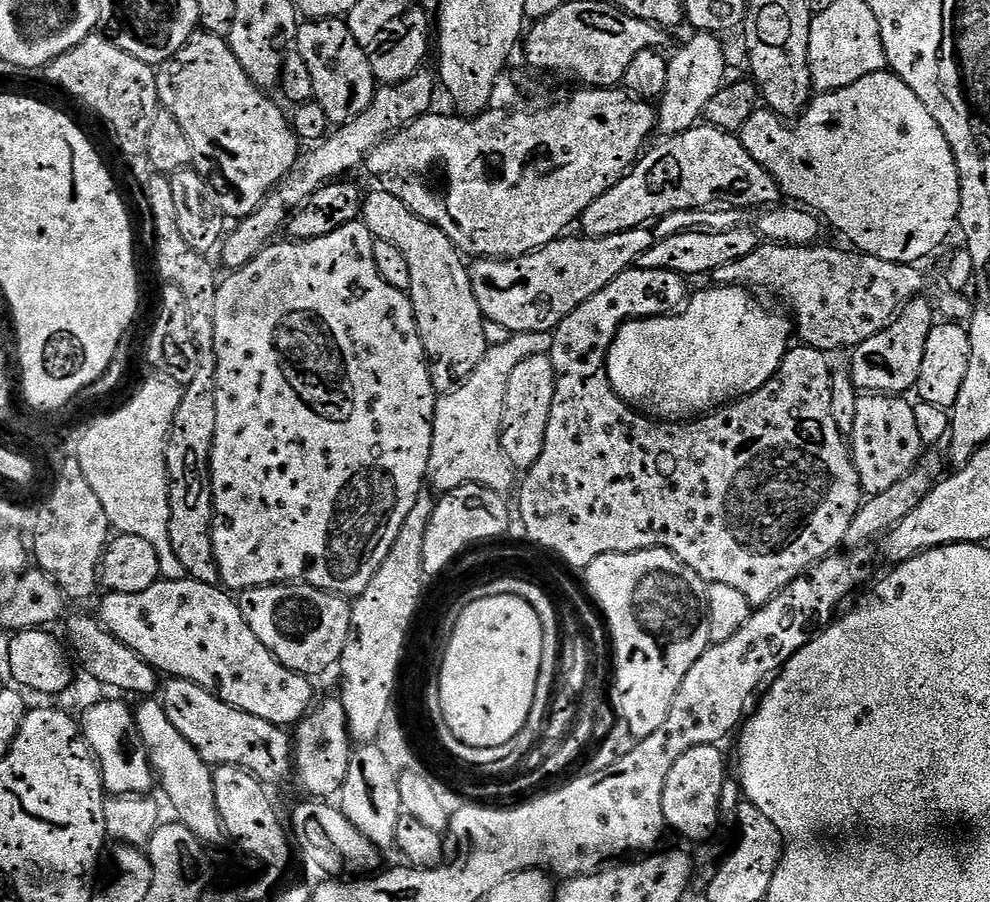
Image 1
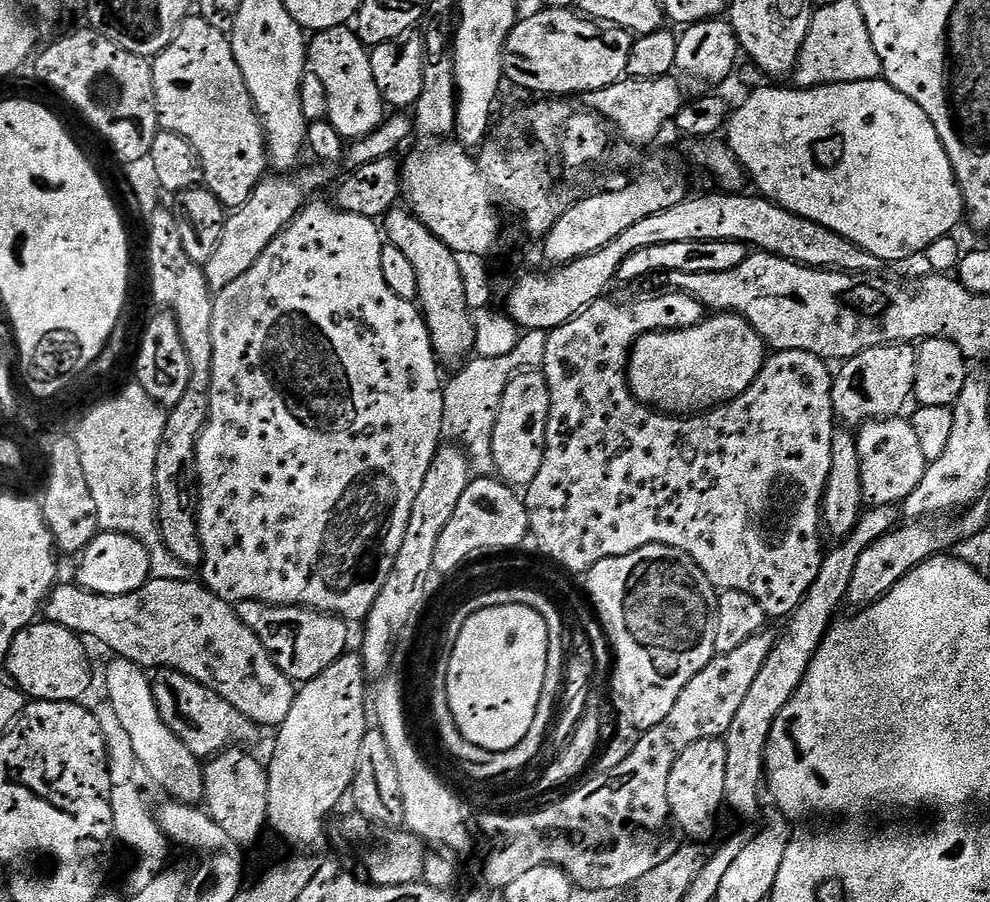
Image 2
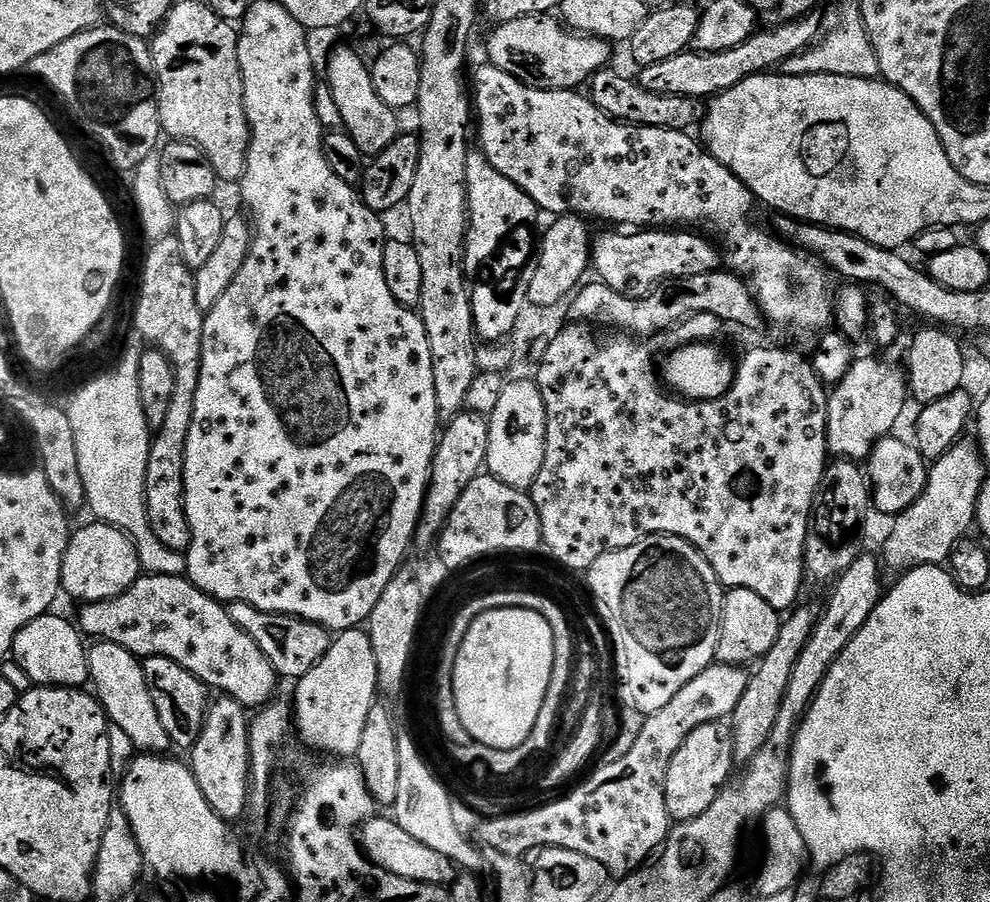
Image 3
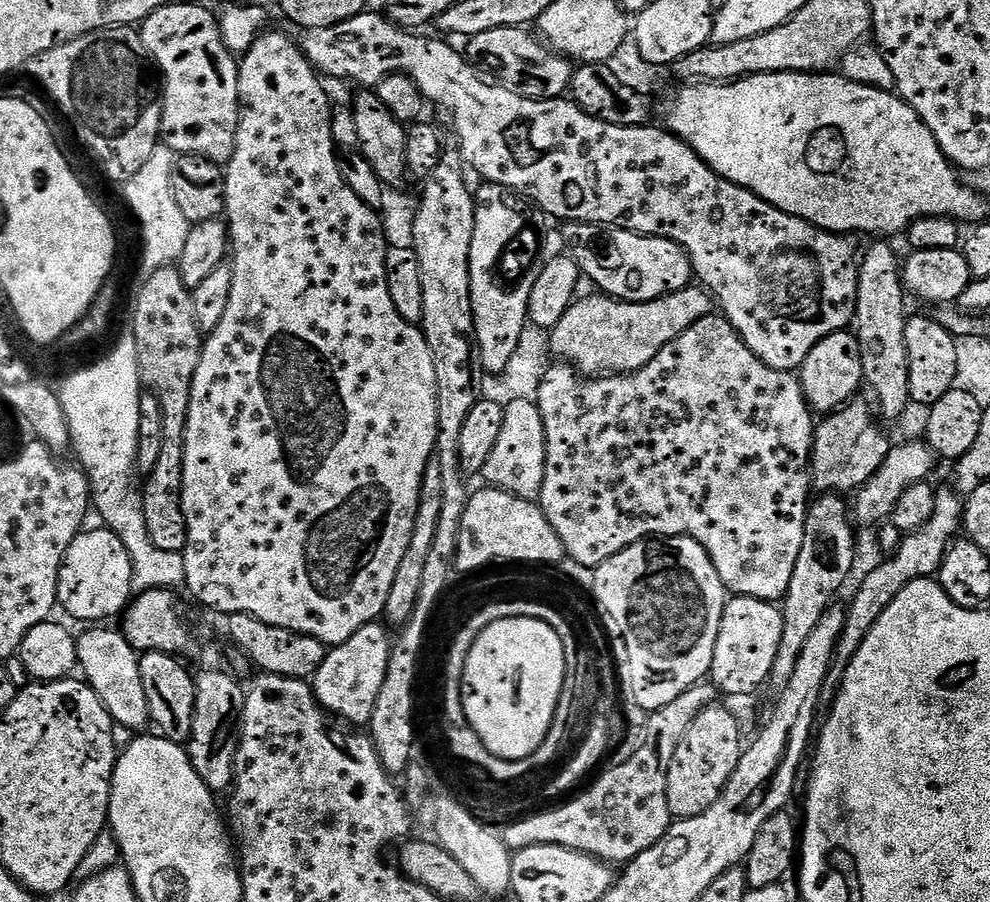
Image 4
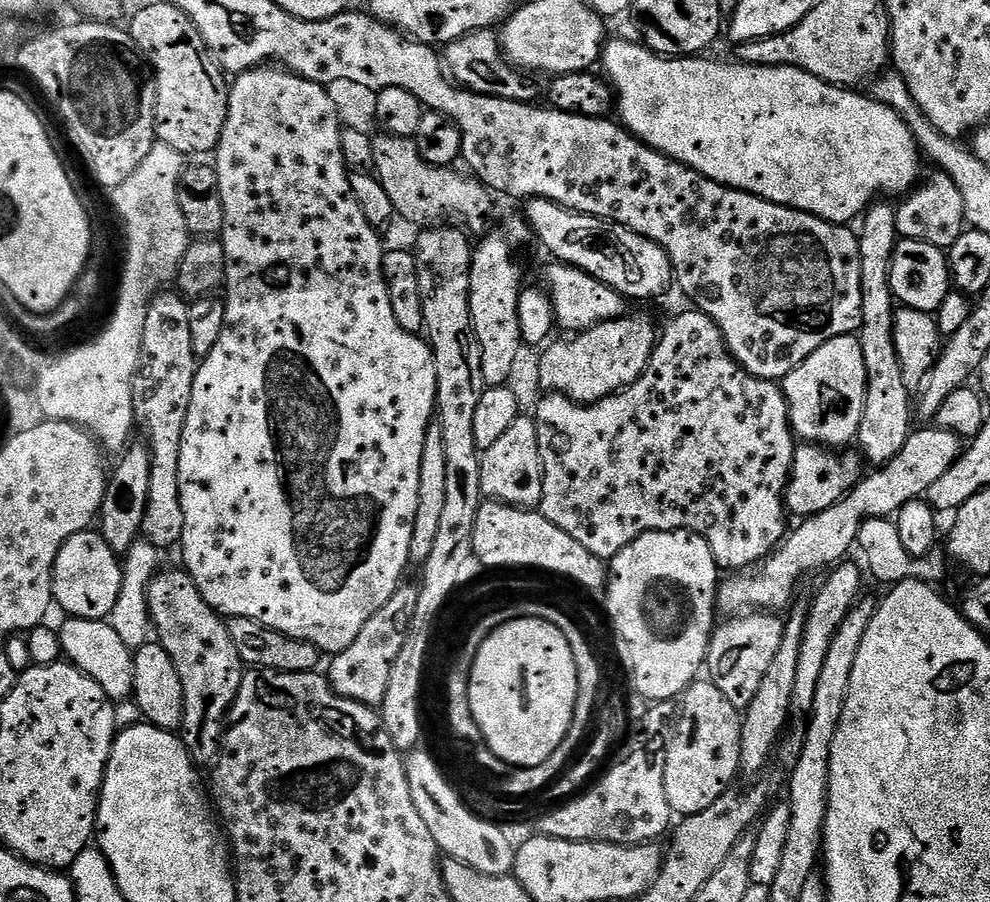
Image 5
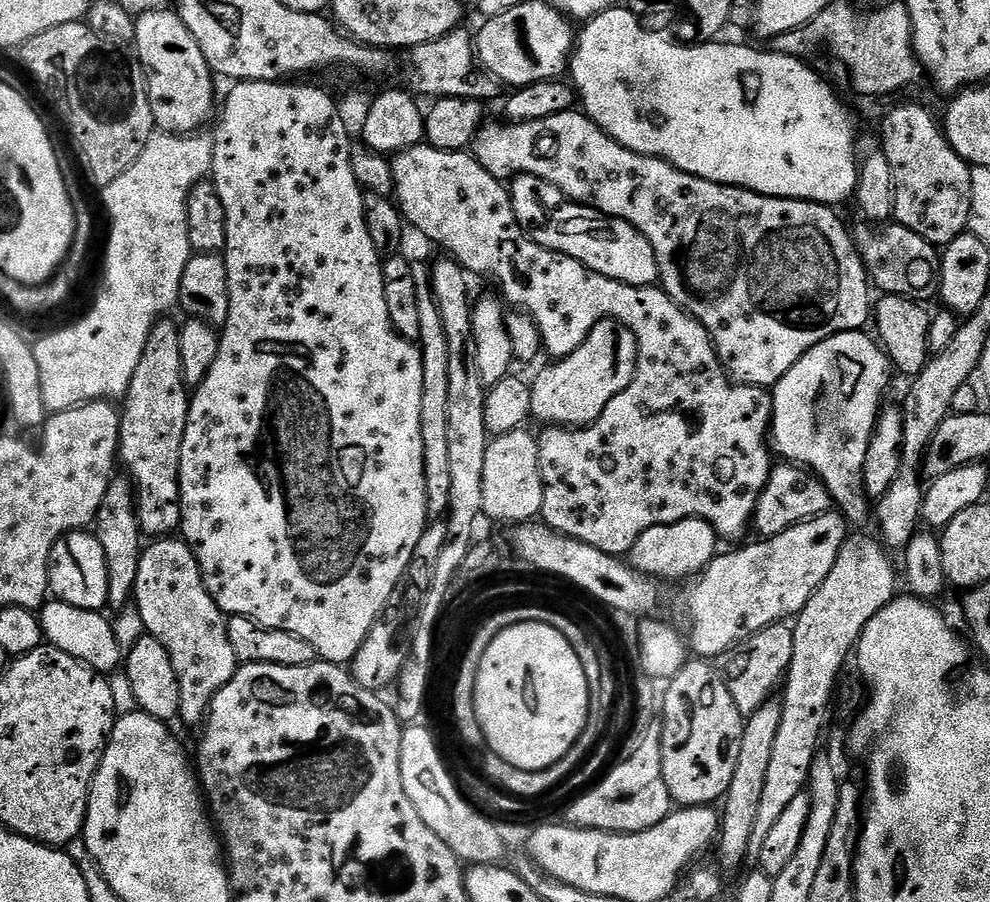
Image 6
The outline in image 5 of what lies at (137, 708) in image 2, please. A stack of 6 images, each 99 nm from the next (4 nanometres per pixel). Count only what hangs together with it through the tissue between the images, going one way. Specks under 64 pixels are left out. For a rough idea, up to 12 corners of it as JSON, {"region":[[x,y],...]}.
{"region":[[68,618],[63,655],[112,701],[132,696],[133,649],[107,620]]}

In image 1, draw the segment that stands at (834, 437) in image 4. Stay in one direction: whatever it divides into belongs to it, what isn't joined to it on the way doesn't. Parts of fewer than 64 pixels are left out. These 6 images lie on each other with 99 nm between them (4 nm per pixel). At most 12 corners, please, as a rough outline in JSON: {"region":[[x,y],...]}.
{"region":[[924,298],[851,353],[864,394],[908,394],[934,323]]}

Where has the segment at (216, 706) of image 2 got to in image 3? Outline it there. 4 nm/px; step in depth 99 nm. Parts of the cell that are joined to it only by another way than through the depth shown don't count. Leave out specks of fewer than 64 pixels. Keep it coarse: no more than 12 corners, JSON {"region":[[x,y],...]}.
{"region":[[145,656],[146,690],[173,745],[190,750],[208,685],[165,656]]}

